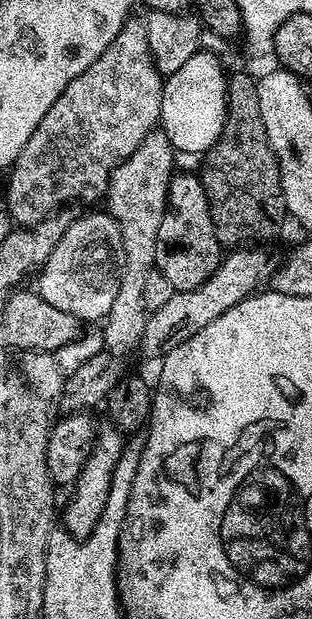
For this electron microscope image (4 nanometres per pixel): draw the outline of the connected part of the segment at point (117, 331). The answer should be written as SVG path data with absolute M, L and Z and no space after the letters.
M154 131L135 147L135 151L122 165L116 165L109 180L107 212L119 223L123 235L125 266L121 272L119 295L111 303L109 316L104 318L104 348L114 355L136 350L143 339L147 310L143 303L143 282L155 267L155 243L159 239L159 223L163 223L165 207L169 203L169 185L175 176L173 169L175 150L169 136Z

